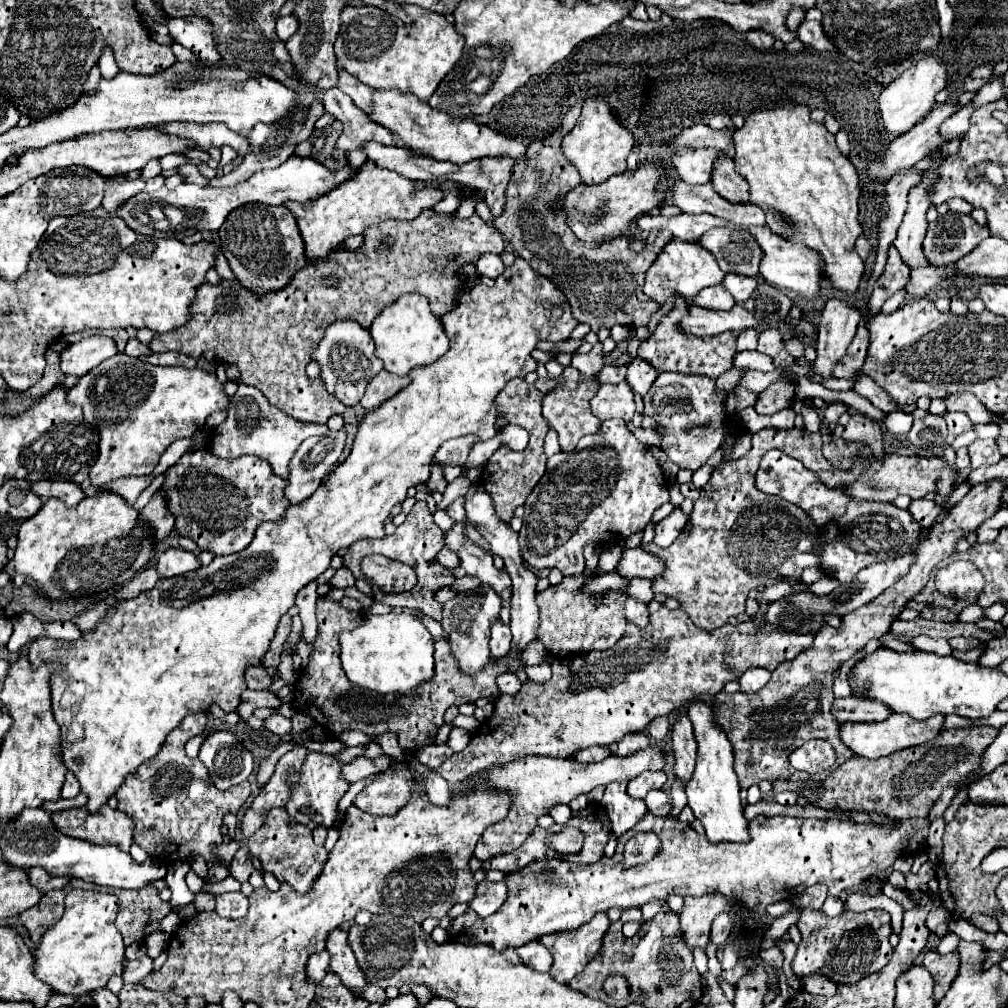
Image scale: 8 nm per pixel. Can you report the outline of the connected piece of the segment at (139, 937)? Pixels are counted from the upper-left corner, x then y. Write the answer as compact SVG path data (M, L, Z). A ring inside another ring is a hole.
M144 886L142 890L118 890L120 912L116 918L116 928L120 930L124 944L142 942L150 932L160 928L160 920L170 912L170 904L160 900L158 890Z

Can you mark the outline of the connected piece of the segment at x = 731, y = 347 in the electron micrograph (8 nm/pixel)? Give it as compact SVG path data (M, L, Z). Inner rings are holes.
M676 294L676 302L672 310L660 320L652 336L640 344L638 356L642 360L648 360L658 372L686 372L686 374L706 374L718 378L722 372L732 368L732 356L736 350L736 334L734 332L722 332L718 336L692 336L678 328L678 322L688 314L690 304ZM734 334L734 340L732 340Z

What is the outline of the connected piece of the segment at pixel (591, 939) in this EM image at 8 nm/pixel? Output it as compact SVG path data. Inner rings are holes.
M600 912L594 916L594 920L590 920L590 924L582 924L582 928L538 938L538 942L544 944L554 956L550 976L560 984L568 984L578 972L582 972L600 950L602 936L606 934L608 926L608 916Z

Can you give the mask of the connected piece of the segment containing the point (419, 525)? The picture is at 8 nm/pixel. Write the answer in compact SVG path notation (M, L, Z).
M416 502L414 508L412 508L411 512L407 515L406 522L400 524L394 534L384 536L382 540L368 540L368 538L364 538L364 540L354 542L354 544L348 548L346 556L344 556L344 566L346 566L348 570L352 570L352 574L354 574L356 578L362 578L360 562L362 562L364 556L370 556L370 554L382 554L382 556L386 556L386 558L390 558L390 560L400 560L400 562L412 566L412 568L416 570L416 576L418 576L418 582L416 582L416 586L414 586L412 590L400 592L400 594L384 594L378 586L374 586L374 598L376 598L378 602L388 604L388 606L412 606L412 608L422 608L422 612L424 612L426 616L430 616L430 618L434 618L434 620L440 620L440 616L442 616L442 604L434 602L434 592L440 590L440 588L444 588L444 586L448 586L448 584L454 580L454 576L450 574L448 568L438 568L438 564L434 564L436 554L438 554L442 548L444 548L444 544L442 544L442 530L434 524L432 514L430 514L426 502Z

